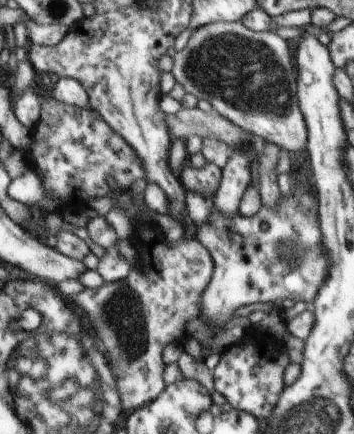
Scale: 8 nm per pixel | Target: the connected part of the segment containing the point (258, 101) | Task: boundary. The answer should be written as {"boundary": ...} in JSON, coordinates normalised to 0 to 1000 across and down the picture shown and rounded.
{"boundary":[[[681,48],[607,51],[545,69],[525,108],[494,118],[486,136],[477,189],[506,191],[528,205],[528,217],[551,219],[559,230],[585,228],[636,274],[647,274],[686,302],[788,334],[791,343],[811,343],[816,350],[867,343],[870,290],[862,288],[859,263],[850,260],[839,228],[847,173],[839,168],[833,134],[822,131],[811,92],[771,74],[701,67]]]}

